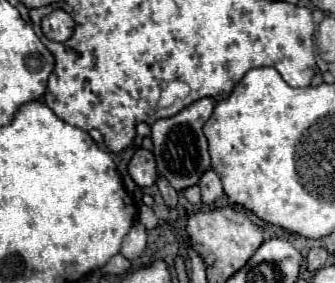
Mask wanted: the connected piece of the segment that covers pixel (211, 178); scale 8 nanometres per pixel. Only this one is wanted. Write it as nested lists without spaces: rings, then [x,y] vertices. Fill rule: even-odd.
[[[208,169],[208,171],[202,175],[202,179],[200,179],[198,185],[200,185],[200,189],[202,189],[202,203],[206,203],[206,205],[214,203],[218,197],[224,195],[222,181],[220,181],[220,177],[216,175],[216,171],[212,171],[212,169]]]

